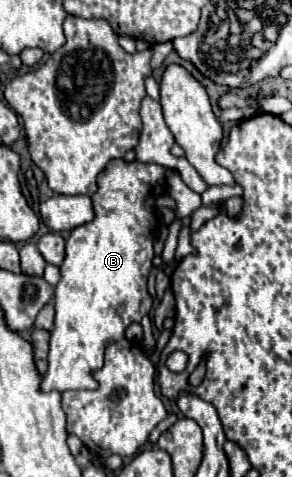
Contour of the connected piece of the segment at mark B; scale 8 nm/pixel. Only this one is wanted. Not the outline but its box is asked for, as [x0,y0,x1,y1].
[42,159,166,391]

